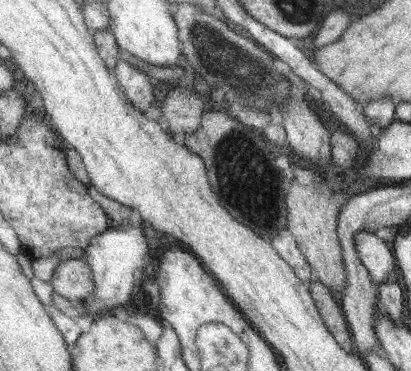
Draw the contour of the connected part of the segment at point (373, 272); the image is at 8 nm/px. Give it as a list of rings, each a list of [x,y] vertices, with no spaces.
[[[356,233],[356,247],[360,253],[360,263],[368,271],[374,285],[382,285],[388,279],[388,271],[394,269],[394,259],[384,241],[376,239],[374,233]]]

